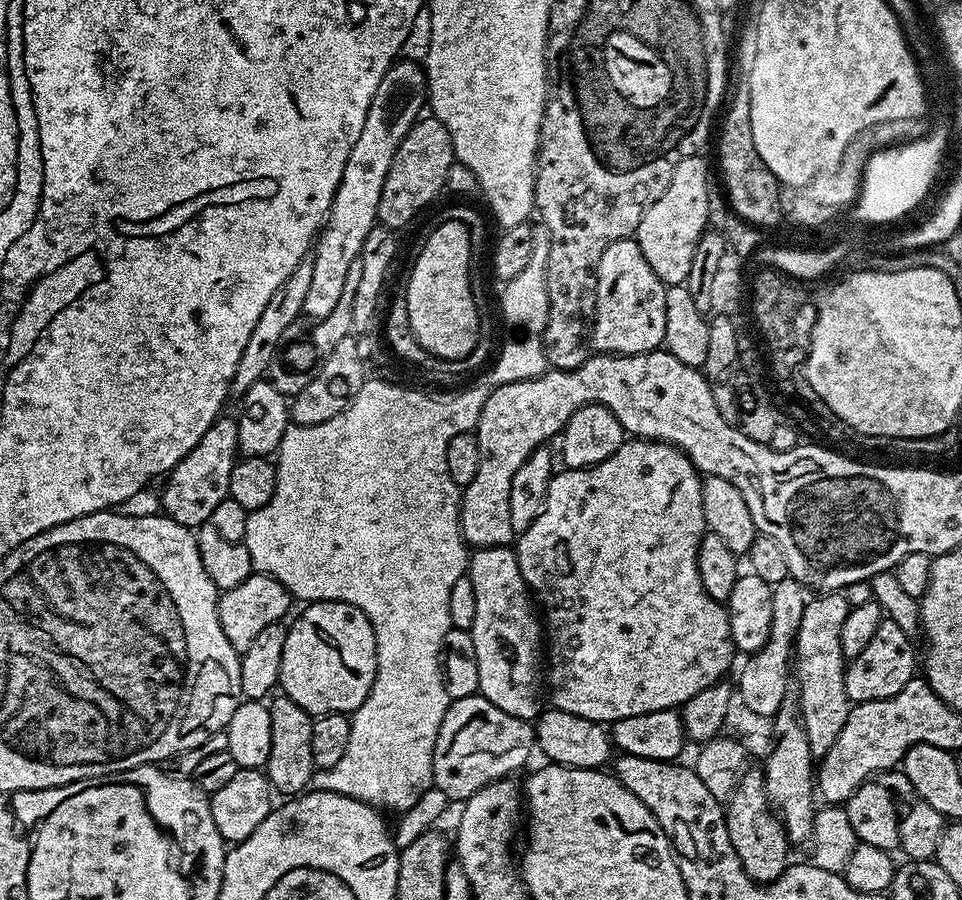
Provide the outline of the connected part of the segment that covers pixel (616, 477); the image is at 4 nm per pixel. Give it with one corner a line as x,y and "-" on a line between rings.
628,438
622,446
618,446
618,450
614,450
614,454
610,454
610,458
594,466
564,468
553,475
544,496
543,507
533,524
525,532
519,533
514,544
518,570
522,570
522,578
528,584
529,593
538,601
539,607
540,604
544,607
545,616
542,616
542,620
546,625
546,688
552,691
551,707
566,710
566,714
578,714
578,718
611,722
630,718
634,714
650,714
654,710
679,709
687,700
727,677
724,675
734,657
728,609
721,601
706,594
706,586
702,586
702,578
698,578
696,555
705,531
701,473
696,471
689,456
673,444
665,444
658,439

